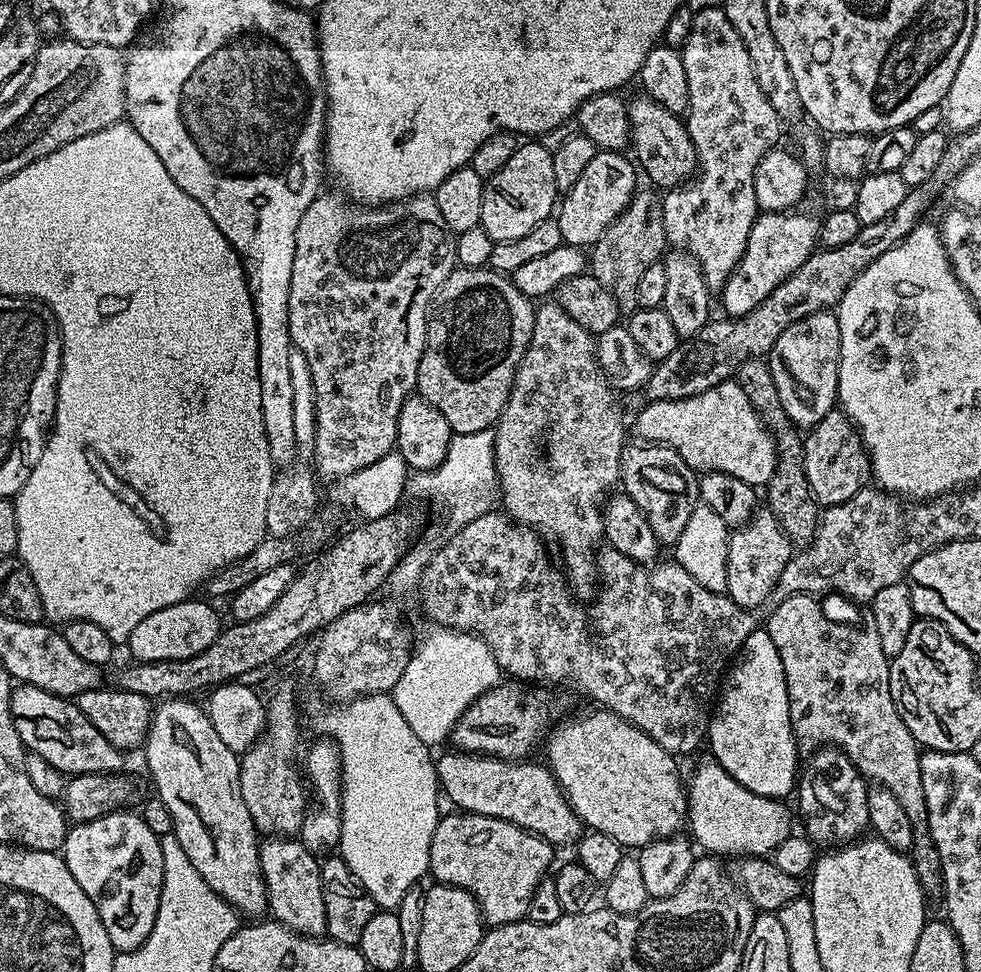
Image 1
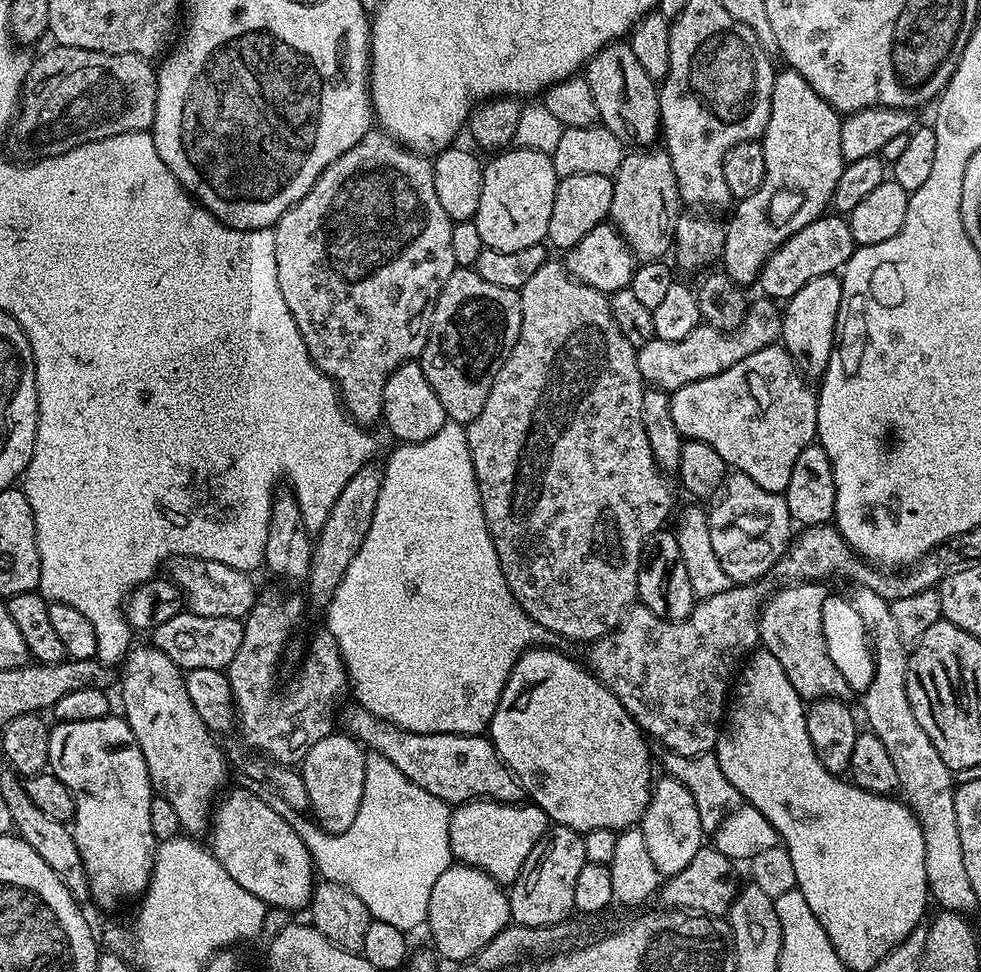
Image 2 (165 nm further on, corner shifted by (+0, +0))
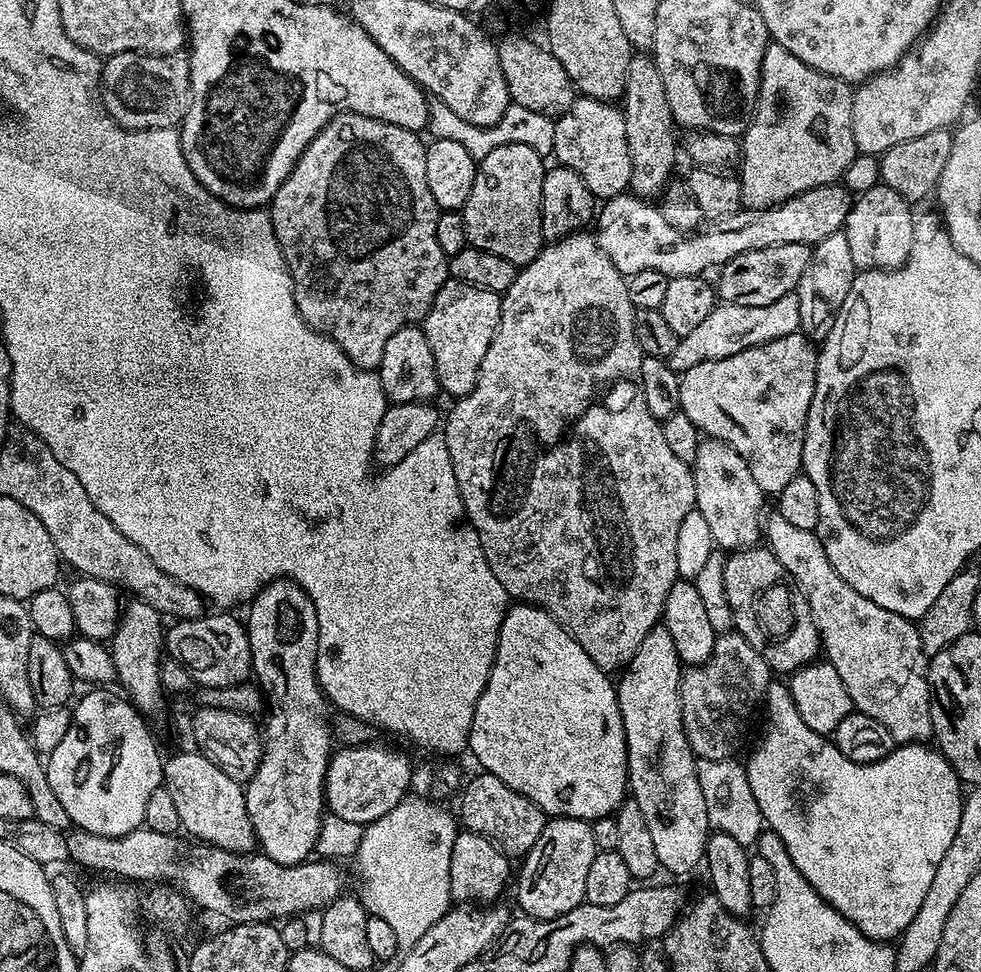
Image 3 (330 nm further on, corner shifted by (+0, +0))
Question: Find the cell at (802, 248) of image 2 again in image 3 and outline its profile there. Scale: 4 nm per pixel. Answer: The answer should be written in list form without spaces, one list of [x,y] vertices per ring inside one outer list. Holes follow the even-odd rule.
[[[798,242],[746,250],[719,269],[720,277],[714,280],[717,297],[734,306],[770,306],[770,302],[782,298],[782,294],[796,291],[802,274],[806,274],[806,266],[810,266],[811,257],[812,248]]]

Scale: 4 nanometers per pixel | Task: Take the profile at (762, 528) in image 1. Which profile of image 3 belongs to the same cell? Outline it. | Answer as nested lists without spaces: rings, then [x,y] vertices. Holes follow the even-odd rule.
[[[704,438],[701,439],[698,454],[690,467],[696,495],[695,511],[706,518],[713,545],[728,554],[757,547],[762,540],[766,494],[760,489],[758,482],[754,482],[754,474],[750,474],[746,462],[742,462],[742,454],[738,454],[738,450],[734,450],[726,442]]]

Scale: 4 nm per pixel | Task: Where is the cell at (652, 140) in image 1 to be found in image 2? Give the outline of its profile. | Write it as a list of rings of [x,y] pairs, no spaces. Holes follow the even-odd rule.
[[[631,43],[606,44],[602,51],[588,61],[586,79],[590,94],[594,94],[594,106],[598,106],[599,123],[610,130],[610,134],[623,137],[629,145],[644,150],[661,139],[660,93],[657,81],[642,70],[638,58],[634,58]]]

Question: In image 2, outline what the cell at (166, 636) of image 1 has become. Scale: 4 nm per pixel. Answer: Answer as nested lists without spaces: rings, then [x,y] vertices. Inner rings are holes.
[[[190,611],[179,612],[174,618],[162,622],[162,626],[151,629],[151,643],[166,658],[170,658],[182,670],[189,668],[227,669],[228,664],[238,654],[238,646],[242,646],[244,626],[234,618],[206,618]]]

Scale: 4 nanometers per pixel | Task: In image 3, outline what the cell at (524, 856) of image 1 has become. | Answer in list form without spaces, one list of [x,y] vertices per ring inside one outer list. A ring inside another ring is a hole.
[[[481,771],[468,785],[465,783],[464,797],[460,800],[458,820],[467,831],[482,834],[491,844],[495,844],[509,858],[523,858],[539,840],[539,835],[546,823],[546,813],[530,798],[518,794],[518,790],[510,790],[502,778],[494,778],[494,774]]]

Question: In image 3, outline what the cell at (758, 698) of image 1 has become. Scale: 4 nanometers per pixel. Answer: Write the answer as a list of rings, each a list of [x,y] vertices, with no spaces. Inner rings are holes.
[[[773,682],[769,684],[763,703],[764,733],[761,734],[760,741],[757,742],[756,749],[752,752],[752,757],[746,760],[745,772],[765,825],[771,832],[778,834],[778,838],[782,838],[782,842],[786,846],[786,854],[790,854],[790,862],[794,862],[794,866],[798,866],[798,874],[802,874],[802,878],[806,878],[806,882],[810,882],[810,886],[814,886],[814,890],[818,890],[821,898],[830,906],[834,906],[834,910],[838,910],[838,914],[842,914],[842,918],[849,920],[858,930],[862,930],[862,934],[868,935],[872,940],[895,941],[904,933],[906,926],[910,922],[914,922],[916,908],[922,906],[922,900],[926,897],[930,882],[937,873],[938,862],[945,857],[946,850],[949,849],[950,842],[953,841],[954,834],[958,831],[958,822],[962,817],[965,799],[962,792],[960,794],[960,788],[962,789],[960,777],[956,775],[948,759],[939,750],[924,742],[893,747],[892,752],[886,754],[886,758],[882,758],[878,762],[869,764],[850,762],[850,758],[846,758],[846,754],[842,754],[842,750],[838,750],[829,737],[818,735],[814,730],[810,730],[810,726],[806,726],[806,722],[802,722],[802,718],[798,718],[798,710],[794,706],[794,698],[790,698],[787,683]]]

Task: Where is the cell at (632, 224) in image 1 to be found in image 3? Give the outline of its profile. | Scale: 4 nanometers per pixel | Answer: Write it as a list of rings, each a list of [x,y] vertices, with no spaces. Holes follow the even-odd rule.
[[[637,51],[630,58],[630,67],[626,69],[622,111],[632,162],[628,183],[631,195],[641,198],[659,197],[665,184],[674,176],[672,167],[676,164],[676,152],[678,156],[678,125],[672,116],[670,102],[666,102],[666,86],[662,86],[662,74],[658,74],[655,59],[647,51]]]

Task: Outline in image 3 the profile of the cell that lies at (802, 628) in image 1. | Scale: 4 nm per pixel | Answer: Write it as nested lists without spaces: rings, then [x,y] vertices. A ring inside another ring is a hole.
[[[767,546],[744,548],[740,552],[731,553],[724,561],[724,577],[726,578],[726,602],[730,602],[732,628],[740,632],[742,638],[746,638],[746,642],[750,642],[750,646],[754,646],[754,650],[758,650],[758,654],[762,654],[762,658],[766,658],[768,667],[772,669],[773,673],[780,674],[780,672],[784,672],[783,674],[791,674],[797,672],[799,668],[805,668],[806,665],[813,663],[813,661],[821,655],[822,645],[820,642],[820,631],[816,629],[816,623],[812,617],[812,611],[808,605],[808,600],[804,596],[803,590],[794,582],[790,570],[786,570],[786,566],[782,566],[782,562],[778,562],[778,558],[774,558],[774,554]]]

